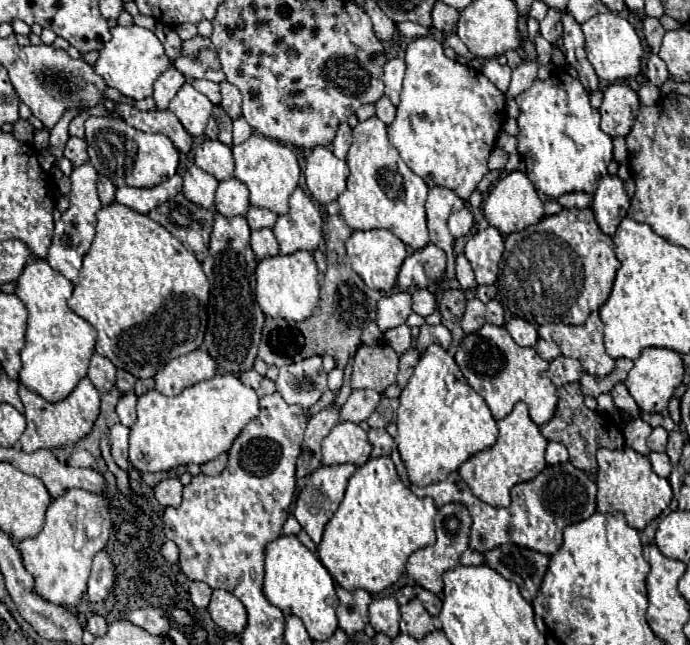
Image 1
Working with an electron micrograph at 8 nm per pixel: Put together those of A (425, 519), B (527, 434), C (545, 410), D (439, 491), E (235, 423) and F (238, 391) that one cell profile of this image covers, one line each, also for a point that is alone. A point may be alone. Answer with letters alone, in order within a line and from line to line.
A
B
C
D
E F

